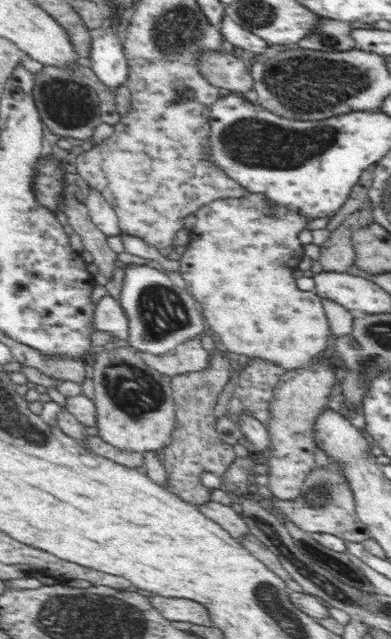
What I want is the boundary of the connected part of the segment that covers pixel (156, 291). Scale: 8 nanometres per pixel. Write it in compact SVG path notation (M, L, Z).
M127 264L125 270L120 306L129 322L127 341L130 348L165 355L203 332L205 321L188 290L178 288L167 274L147 265Z

